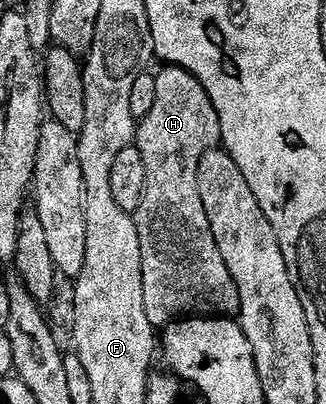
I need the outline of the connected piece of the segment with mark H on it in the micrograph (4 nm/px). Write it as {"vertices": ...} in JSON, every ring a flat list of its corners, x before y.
{"vertices":[[181,66,163,67,164,71,156,74,158,93,154,99,154,108,150,116,139,119,134,145,142,152,142,160,146,160,146,192,142,196,142,204,138,204,134,215,138,228,138,240,142,244,142,292,146,304,146,316,150,324,157,328,169,326,172,322,179,322,181,318,189,316,236,316,240,313,240,293,234,284,234,276,230,276,230,268,226,268,226,260,222,260,222,252,218,252,218,244,214,240,214,232,210,228,210,220,206,216,206,208,202,204,202,196,198,196,198,164,202,164,202,156,208,150,215,150,221,145,220,117,210,100,206,96,206,88,190,72]]}

